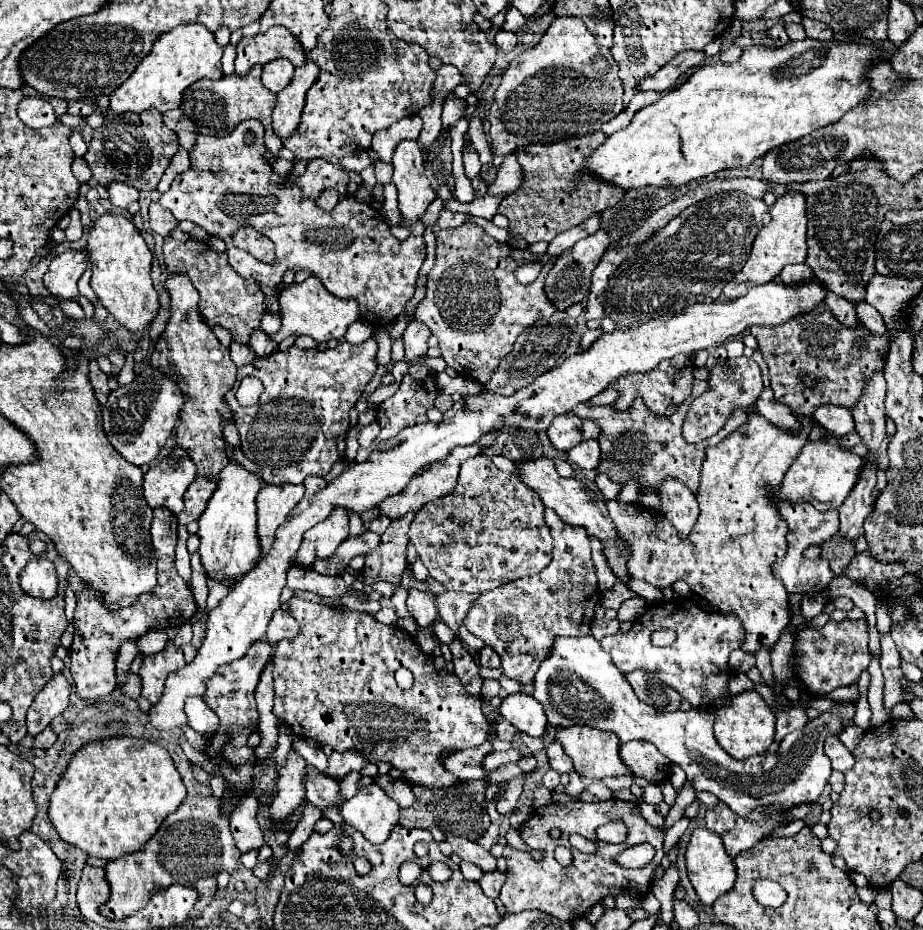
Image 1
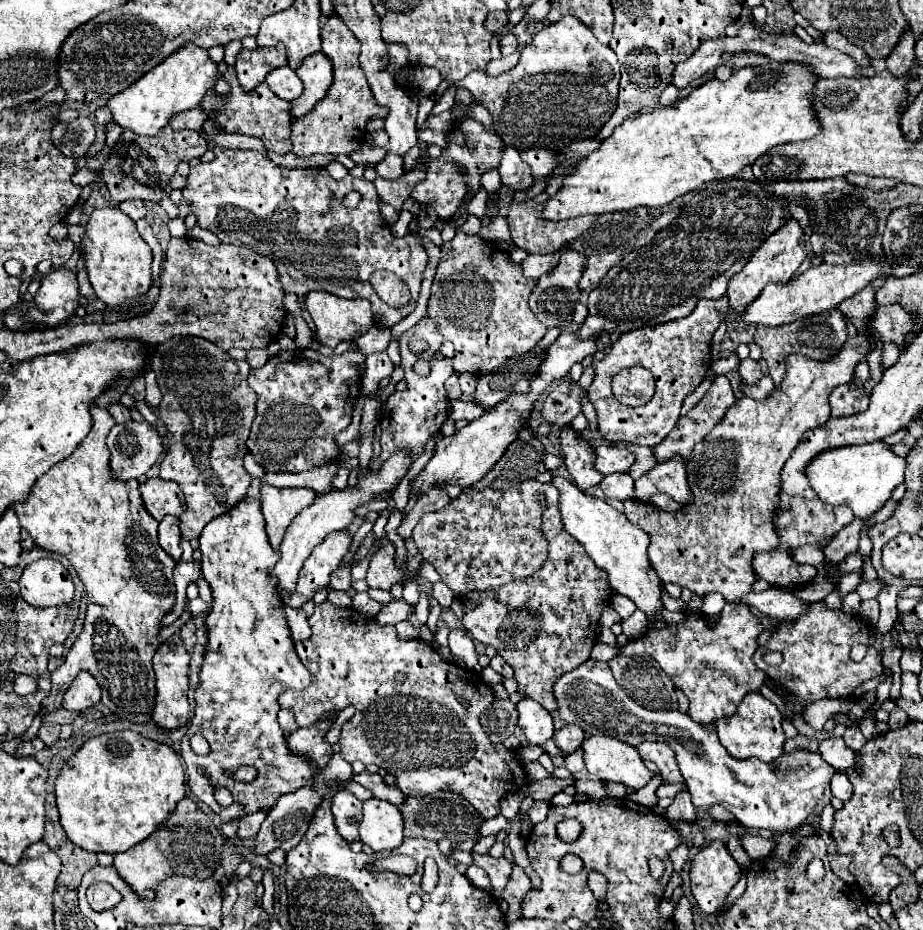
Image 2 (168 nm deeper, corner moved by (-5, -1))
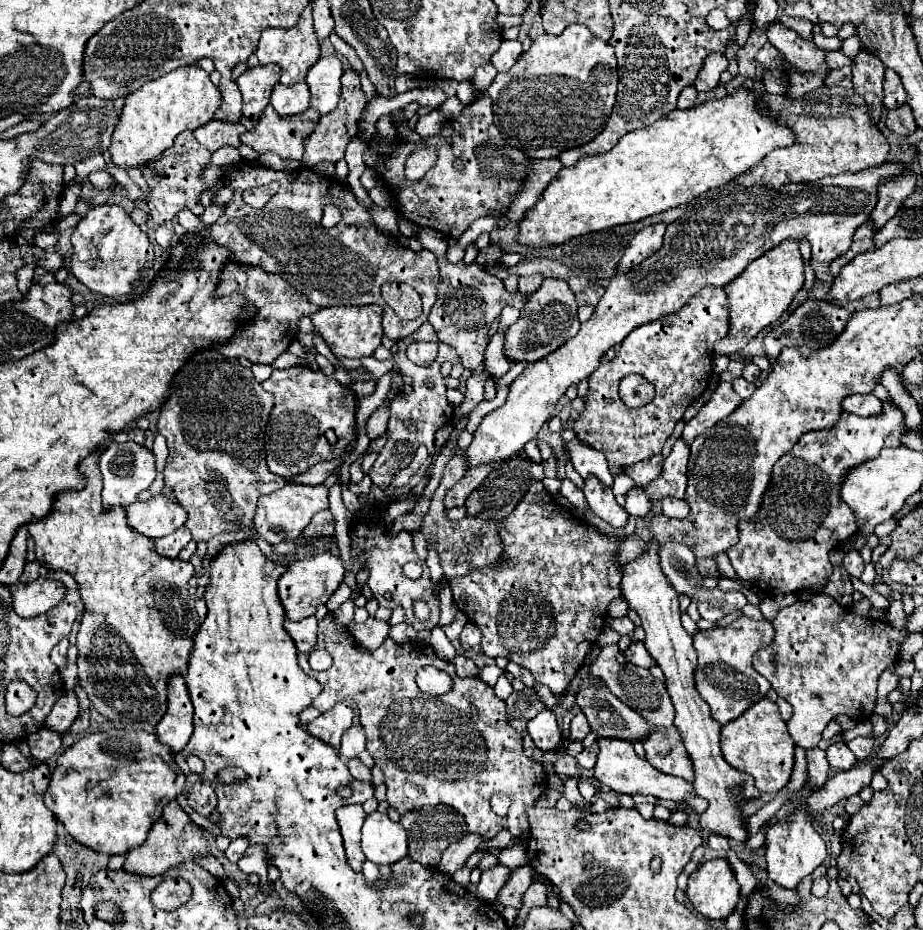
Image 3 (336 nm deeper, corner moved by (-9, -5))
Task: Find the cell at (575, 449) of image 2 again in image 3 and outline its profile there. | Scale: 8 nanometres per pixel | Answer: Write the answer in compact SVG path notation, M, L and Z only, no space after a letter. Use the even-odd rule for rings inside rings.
M588 478L584 486L584 496L596 516L606 520L612 528L624 528L628 522L628 514L618 502L614 500L614 494L608 486L600 484L596 478Z

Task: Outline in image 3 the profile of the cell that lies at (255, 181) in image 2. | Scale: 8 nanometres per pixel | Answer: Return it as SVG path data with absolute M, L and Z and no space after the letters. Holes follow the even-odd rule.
M240 162L224 168L228 172L222 178L224 184L234 190L234 198L228 202L224 216L220 216L210 230L212 238L232 250L240 262L282 276L288 284L292 284L294 290L304 294L320 308L380 304L384 308L384 336L392 340L402 340L408 334L414 334L428 320L428 312L436 302L440 282L436 256L428 250L412 252L410 248L402 248L394 236L390 238L376 232L368 210L356 202L350 188L340 186L338 194L334 196L334 180L318 176L310 168L300 168L296 174L266 170L252 162ZM274 180L280 184L280 188L270 198L270 212L244 204L242 192L246 188L268 186ZM326 204L334 204L342 212L342 220L328 230L320 224ZM386 282L406 282L420 294L424 310L416 320L402 320L384 302L380 288Z

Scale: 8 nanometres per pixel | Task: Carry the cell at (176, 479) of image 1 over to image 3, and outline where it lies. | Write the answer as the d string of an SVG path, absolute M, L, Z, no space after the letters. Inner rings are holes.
M162 494L154 496L148 502L136 502L128 506L126 514L128 514L128 526L132 526L132 530L152 540L168 536L186 522L184 508L164 498Z

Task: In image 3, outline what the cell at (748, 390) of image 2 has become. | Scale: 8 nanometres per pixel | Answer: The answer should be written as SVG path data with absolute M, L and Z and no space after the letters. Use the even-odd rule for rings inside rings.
M734 378L732 380L732 386L734 386L734 390L746 400L746 398L750 398L752 396L752 392L754 392L754 384L750 384L750 382L746 382L744 378Z

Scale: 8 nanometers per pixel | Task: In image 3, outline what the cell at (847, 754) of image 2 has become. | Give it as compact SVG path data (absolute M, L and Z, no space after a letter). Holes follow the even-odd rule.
M830 744L826 750L828 762L834 770L850 770L856 764L856 756L850 752L846 744Z

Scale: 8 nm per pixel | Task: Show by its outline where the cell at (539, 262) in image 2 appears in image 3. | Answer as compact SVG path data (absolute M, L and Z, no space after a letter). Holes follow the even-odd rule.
M532 274L532 276L526 276L526 278L518 278L518 290L524 296L530 296L532 292L536 292L540 284L542 284L542 276L540 274Z

